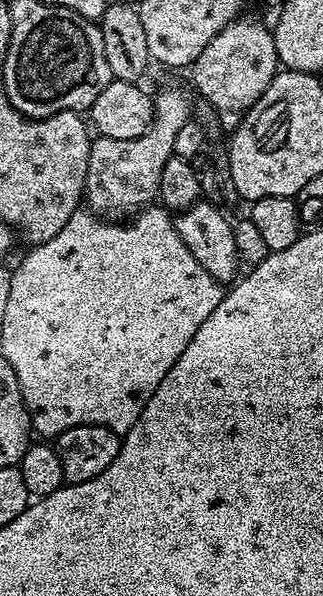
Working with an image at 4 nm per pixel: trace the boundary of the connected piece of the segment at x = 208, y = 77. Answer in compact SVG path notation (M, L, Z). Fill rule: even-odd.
M235 19L201 53L189 68L191 79L199 90L199 95L211 107L219 111L246 112L269 89L273 77L280 70L281 64L275 48L275 36L272 28L259 19Z

